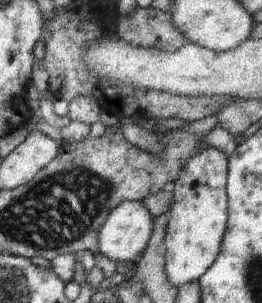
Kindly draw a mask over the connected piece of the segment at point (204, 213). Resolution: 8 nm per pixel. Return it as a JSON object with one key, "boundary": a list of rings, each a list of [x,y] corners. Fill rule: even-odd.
{"boundary":[[[217,147],[198,150],[183,162],[173,181],[170,219],[165,225],[165,272],[174,287],[198,282],[221,250],[229,216],[226,193],[229,157]]]}

